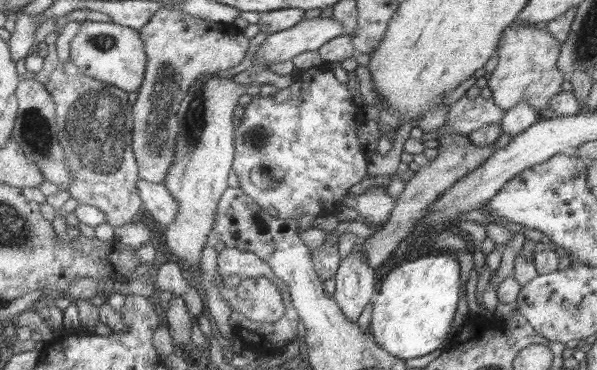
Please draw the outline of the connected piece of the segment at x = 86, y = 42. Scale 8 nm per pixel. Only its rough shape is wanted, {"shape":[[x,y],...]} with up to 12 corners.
{"shape":[[80,21],[70,58],[81,72],[126,92],[146,77],[142,35]]}

